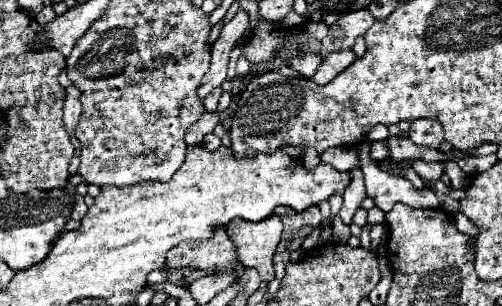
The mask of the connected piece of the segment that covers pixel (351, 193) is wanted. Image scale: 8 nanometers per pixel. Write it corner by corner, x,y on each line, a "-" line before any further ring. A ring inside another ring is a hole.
353,170
351,172
351,182
343,192
343,208
339,212
339,216
345,224
351,224
351,218
353,218
355,210
361,206
365,196
367,196
367,192
365,192
365,186
363,186
363,172

